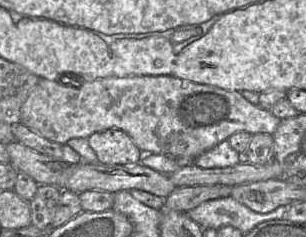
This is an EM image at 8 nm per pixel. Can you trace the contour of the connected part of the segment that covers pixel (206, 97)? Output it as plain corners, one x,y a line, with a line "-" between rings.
171,75
106,77
83,81
79,86
65,86
56,80
40,78
21,107
21,123
50,141
66,143
72,138
88,138
95,132
118,128
125,131
144,154
165,154
185,164
195,164
198,156
236,132
272,135
280,121
269,110
250,103
239,91

